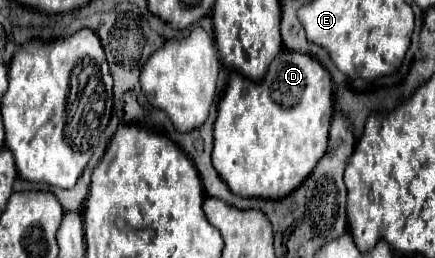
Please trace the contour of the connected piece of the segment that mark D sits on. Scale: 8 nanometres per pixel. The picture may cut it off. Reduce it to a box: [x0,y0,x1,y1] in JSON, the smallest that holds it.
[213,50,333,200]

